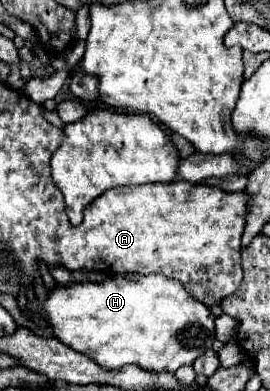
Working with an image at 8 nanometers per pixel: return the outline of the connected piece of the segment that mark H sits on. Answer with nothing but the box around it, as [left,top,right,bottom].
[28,274,214,372]

